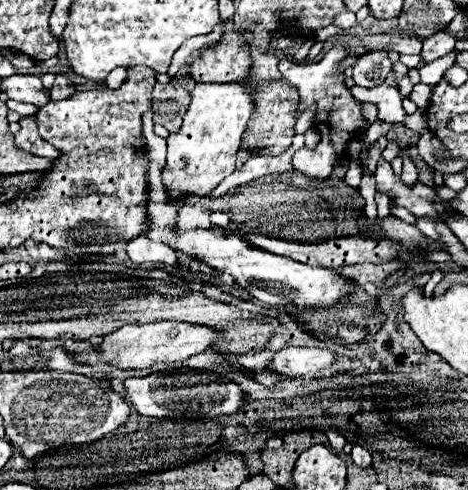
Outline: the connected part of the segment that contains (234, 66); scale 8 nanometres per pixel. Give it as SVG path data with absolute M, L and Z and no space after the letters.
M233 18L225 20L221 26L223 26L223 34L221 34L219 44L203 50L201 56L191 62L191 76L193 76L197 82L235 82L235 80L243 80L243 78L247 76L247 70L249 70L249 66L251 66L249 44L247 44L245 38L237 32Z

